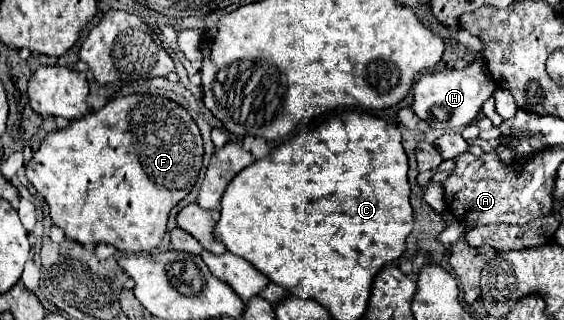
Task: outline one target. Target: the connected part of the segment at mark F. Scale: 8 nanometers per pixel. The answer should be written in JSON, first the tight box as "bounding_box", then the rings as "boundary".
{"bounding_box":[25,95,203,253],"boundary":[[[121,95],[121,97],[113,97],[103,109],[91,111],[91,113],[87,113],[87,117],[71,121],[67,129],[51,131],[43,139],[39,151],[33,155],[33,161],[29,161],[25,173],[27,173],[29,183],[37,189],[37,193],[49,205],[49,215],[51,215],[53,225],[61,227],[69,239],[73,239],[73,241],[77,241],[81,245],[109,243],[115,249],[119,249],[121,253],[149,253],[155,247],[159,247],[159,243],[161,243],[161,239],[165,235],[169,211],[193,189],[193,185],[197,181],[197,175],[201,171],[201,161],[203,161],[203,139],[201,139],[199,127],[195,125],[195,121],[193,121],[193,117],[189,115],[187,109],[183,109],[183,117],[179,117],[179,115],[175,115],[175,119],[171,117],[169,125],[155,125],[153,123],[153,95]]]}

